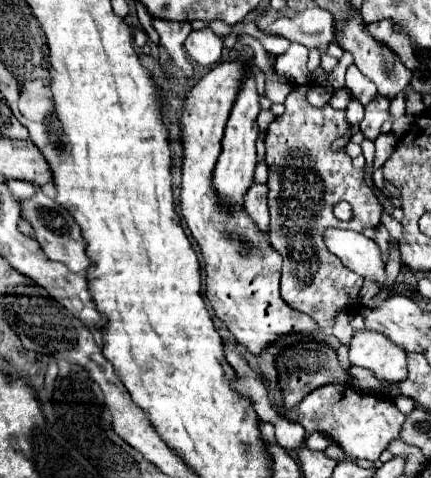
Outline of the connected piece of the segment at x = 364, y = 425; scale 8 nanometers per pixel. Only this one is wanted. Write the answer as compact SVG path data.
M323 385L309 393L297 407L297 423L303 425L305 435L319 431L329 435L349 457L377 461L381 451L399 437L399 429L405 421L405 415L395 407L391 399L363 393L359 389L351 389L349 385Z

